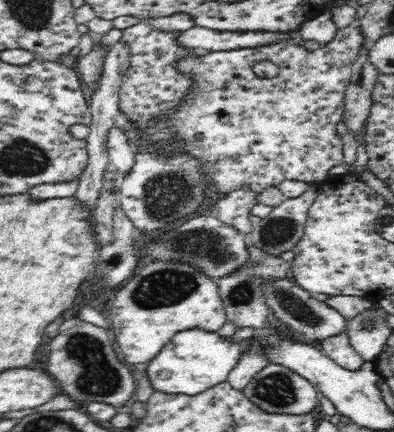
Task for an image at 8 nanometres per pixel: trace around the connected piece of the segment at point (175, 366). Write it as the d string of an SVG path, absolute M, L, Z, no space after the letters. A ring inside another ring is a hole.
M182 330L174 334L166 346L144 366L144 370L154 390L164 394L187 394L194 396L227 380L237 360L249 351L253 337L232 342L216 332L205 330Z

